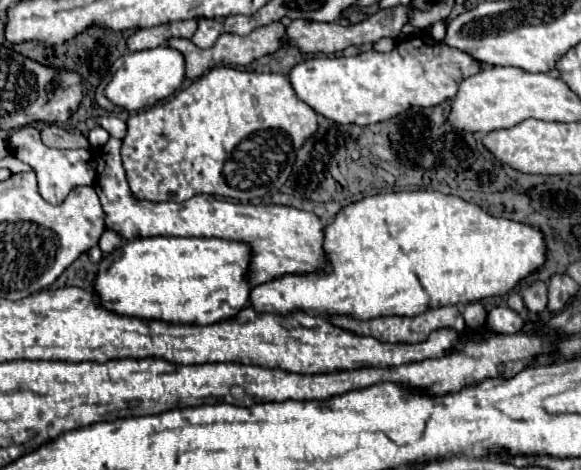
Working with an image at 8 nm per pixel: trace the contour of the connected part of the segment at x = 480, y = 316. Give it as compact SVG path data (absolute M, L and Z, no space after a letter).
M480 303L466 305L464 321L466 321L468 329L480 329L480 327L484 327L484 323L486 323L486 311L484 311L484 307Z

